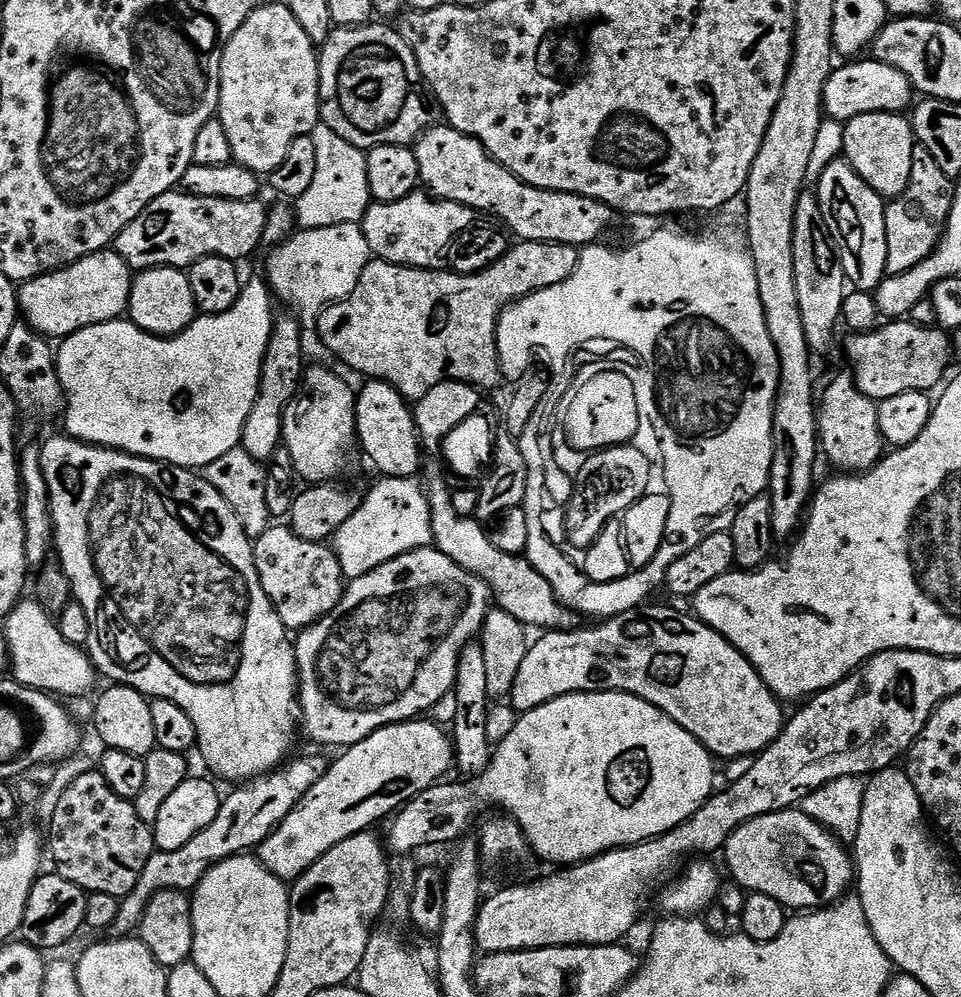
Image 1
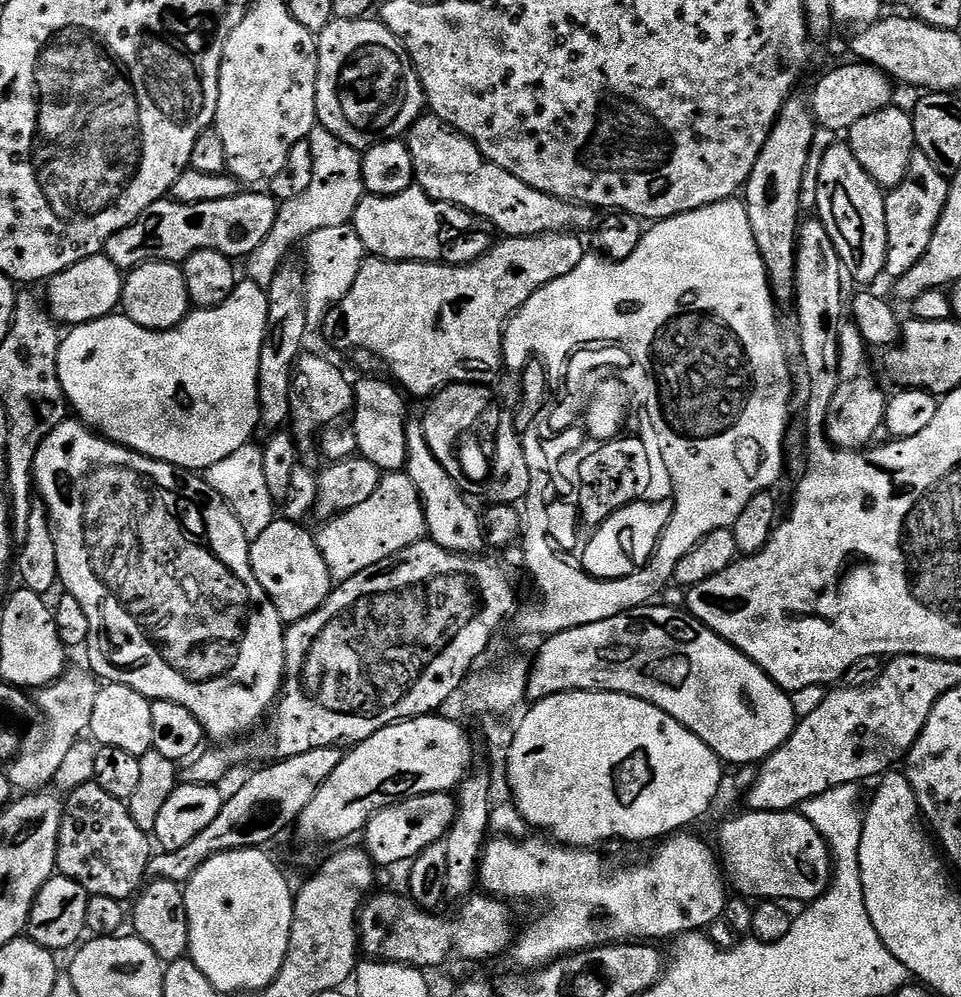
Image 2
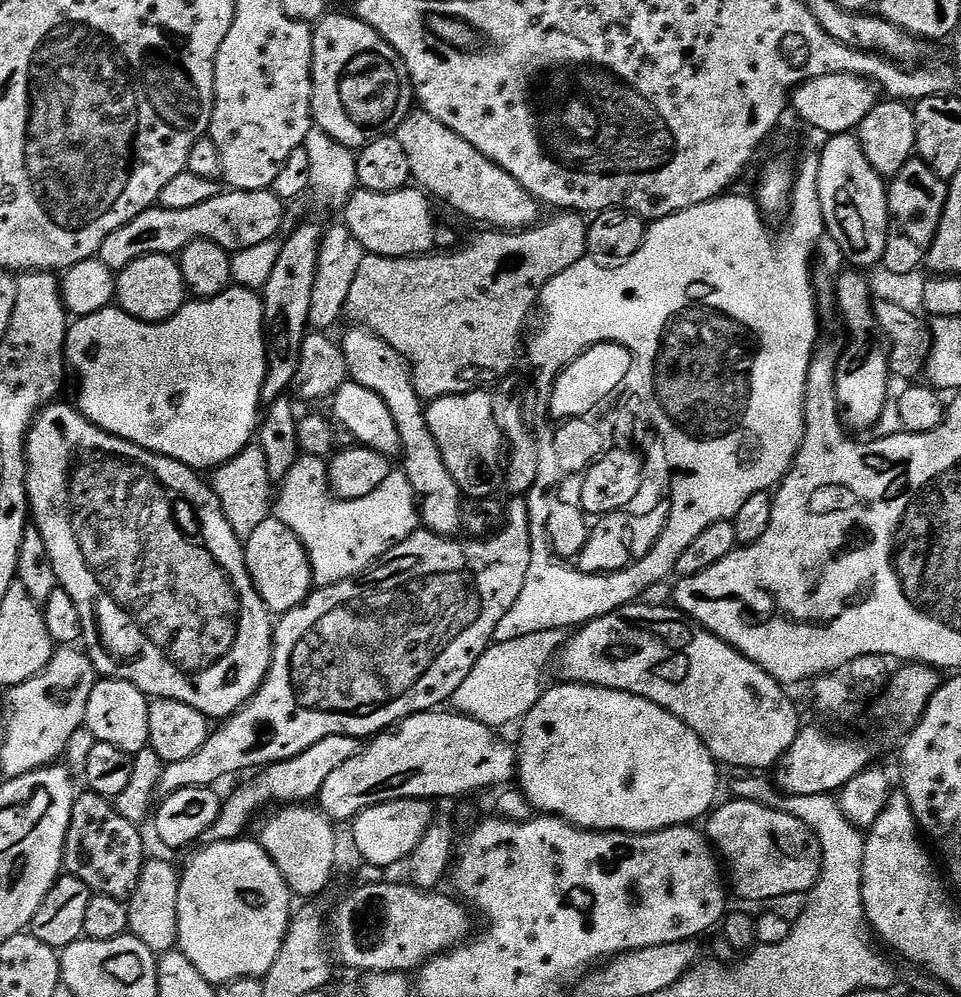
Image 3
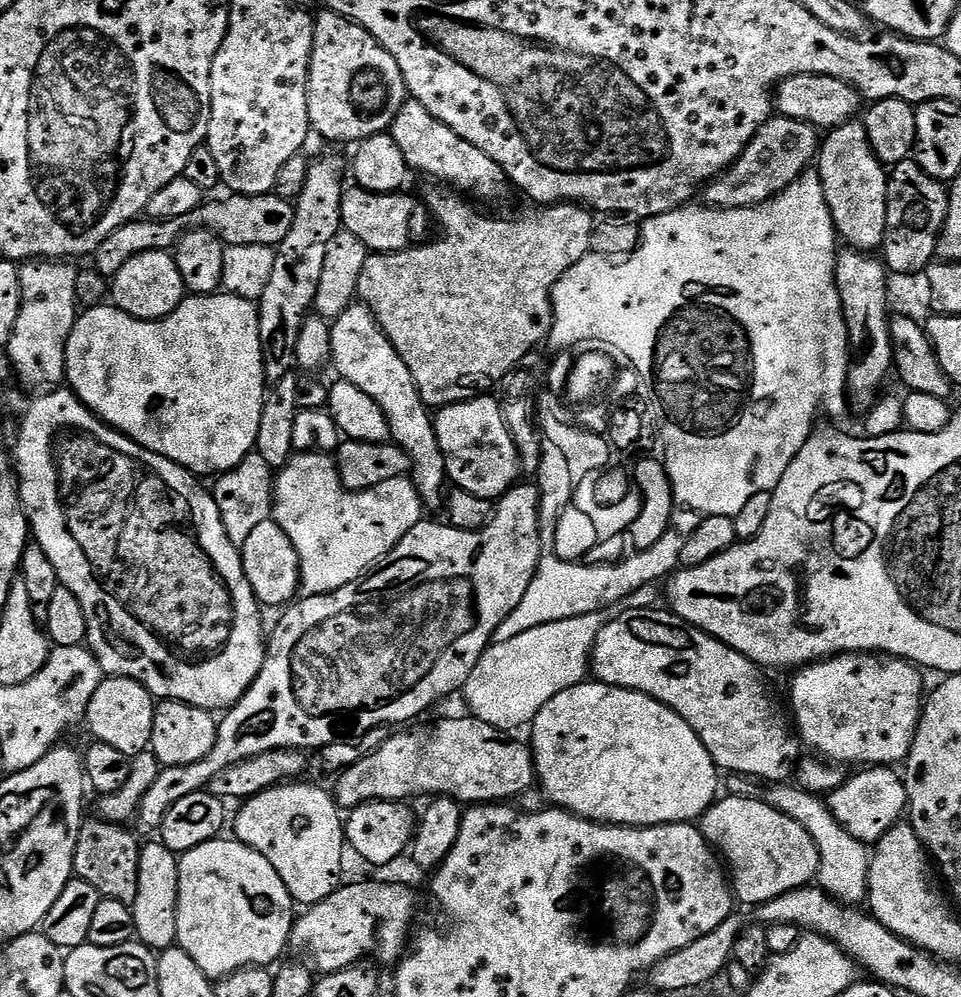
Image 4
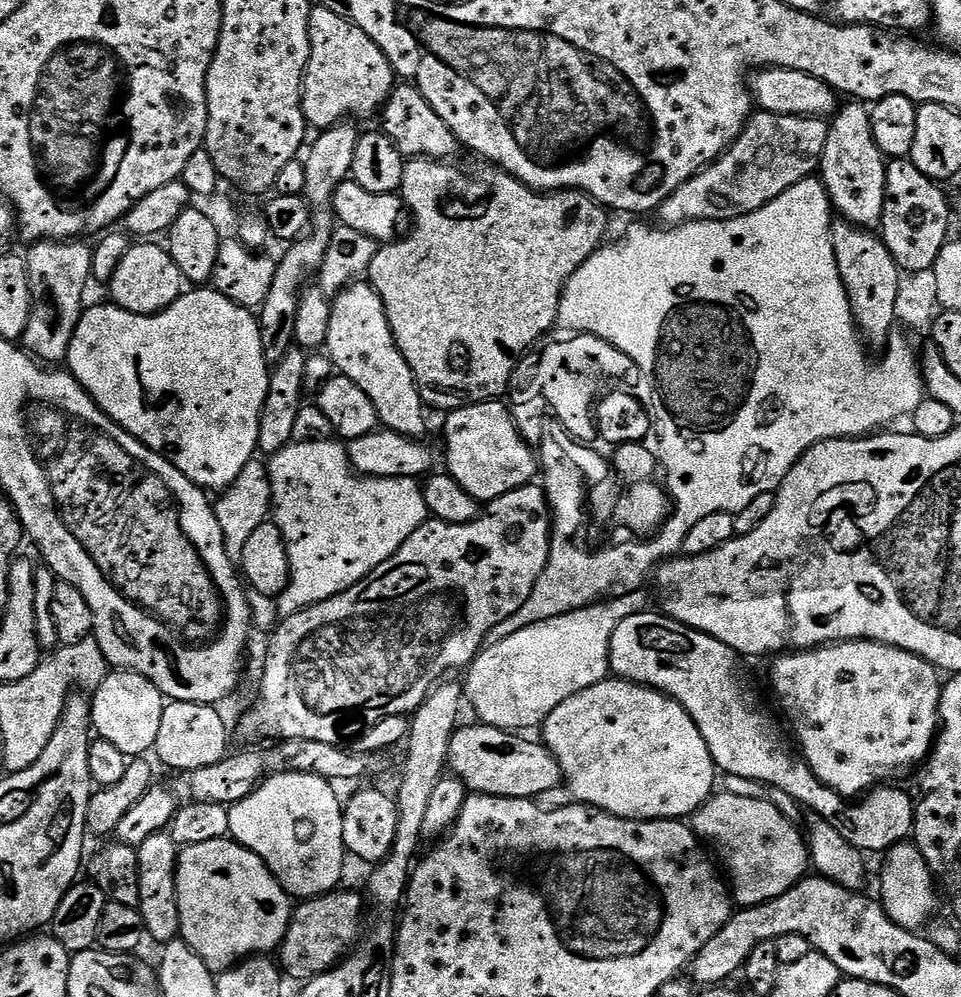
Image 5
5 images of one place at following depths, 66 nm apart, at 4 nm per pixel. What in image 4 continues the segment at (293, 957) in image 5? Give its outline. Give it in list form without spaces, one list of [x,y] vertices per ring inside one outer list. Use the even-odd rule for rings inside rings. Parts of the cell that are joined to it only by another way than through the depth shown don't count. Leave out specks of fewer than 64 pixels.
[[[364,880],[361,884],[345,883],[337,892],[330,894],[330,898],[305,907],[301,912],[304,913],[295,917],[292,926],[291,951],[305,956],[300,958],[307,961],[313,973],[326,977],[372,958],[368,956],[377,956],[382,963],[395,965],[405,955],[410,944],[412,919],[416,916],[416,896],[404,884],[383,884],[380,880]]]

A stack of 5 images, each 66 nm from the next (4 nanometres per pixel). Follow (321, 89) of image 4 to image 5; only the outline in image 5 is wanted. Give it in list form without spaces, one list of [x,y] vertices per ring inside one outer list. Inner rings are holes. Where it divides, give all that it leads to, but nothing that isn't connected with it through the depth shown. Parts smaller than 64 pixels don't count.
[[[313,7],[308,25],[312,53],[304,74],[304,119],[313,129],[323,130],[356,118],[352,116],[377,115],[398,84],[384,51],[358,25],[329,8]]]

